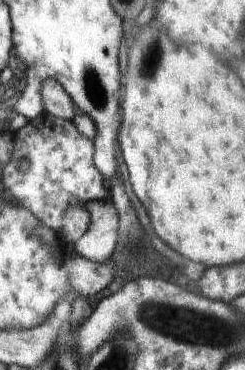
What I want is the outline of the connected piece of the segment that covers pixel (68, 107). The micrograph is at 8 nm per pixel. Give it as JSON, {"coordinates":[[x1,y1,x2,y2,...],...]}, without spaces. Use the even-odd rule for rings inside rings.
{"coordinates":[[48,78,45,81,43,96,46,111,48,111,49,114,67,120,75,120,75,117,81,113,75,99,57,79]]}

